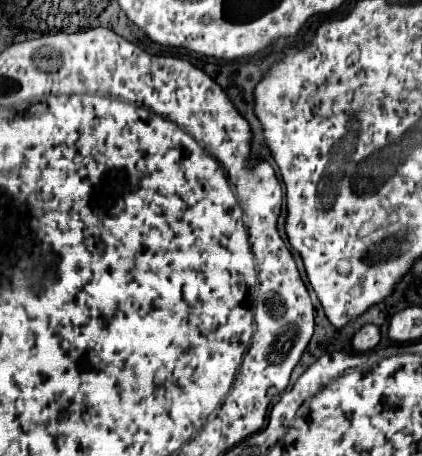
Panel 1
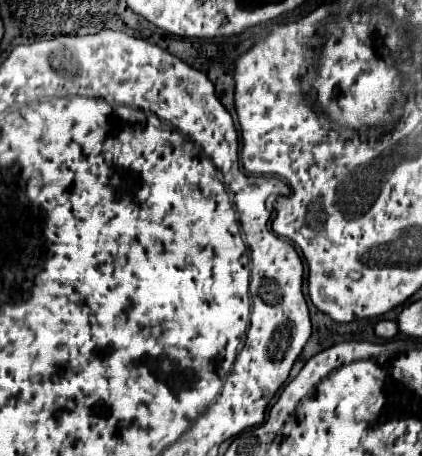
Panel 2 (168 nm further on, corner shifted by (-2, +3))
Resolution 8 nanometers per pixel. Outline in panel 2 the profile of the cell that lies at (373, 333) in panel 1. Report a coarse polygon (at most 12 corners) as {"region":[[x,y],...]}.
{"region":[[379,321],[375,333],[381,339],[391,339],[399,333],[395,321]]}

